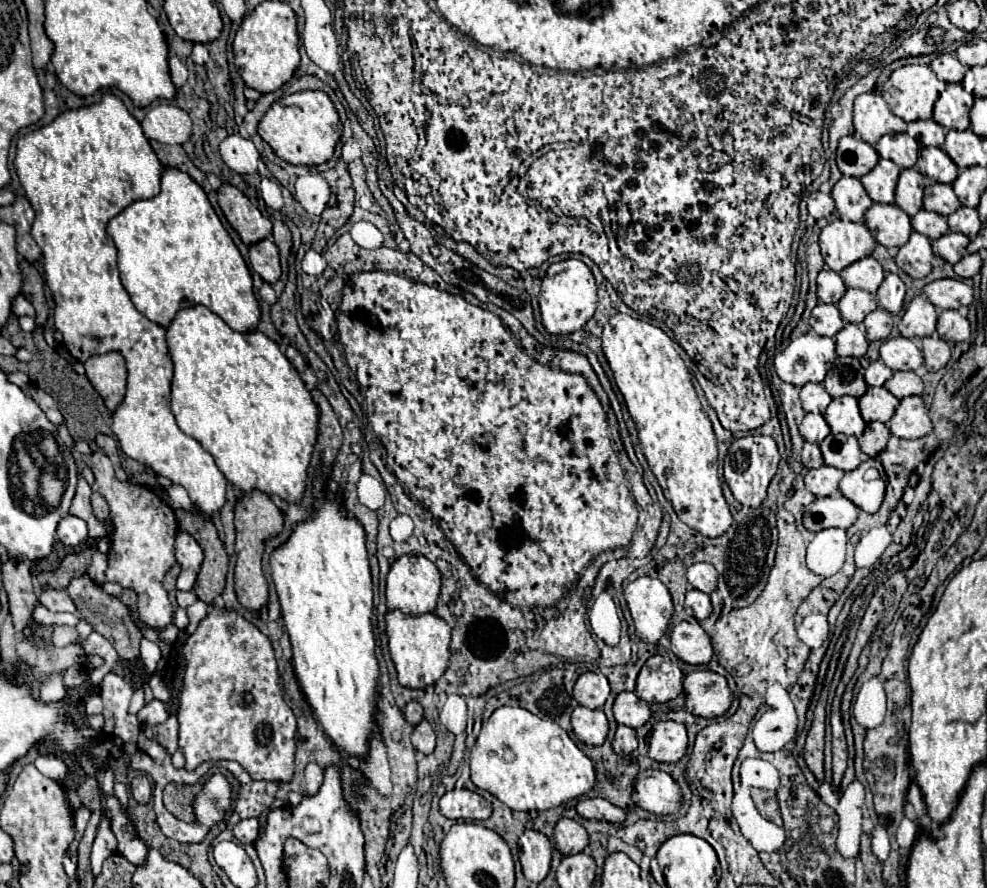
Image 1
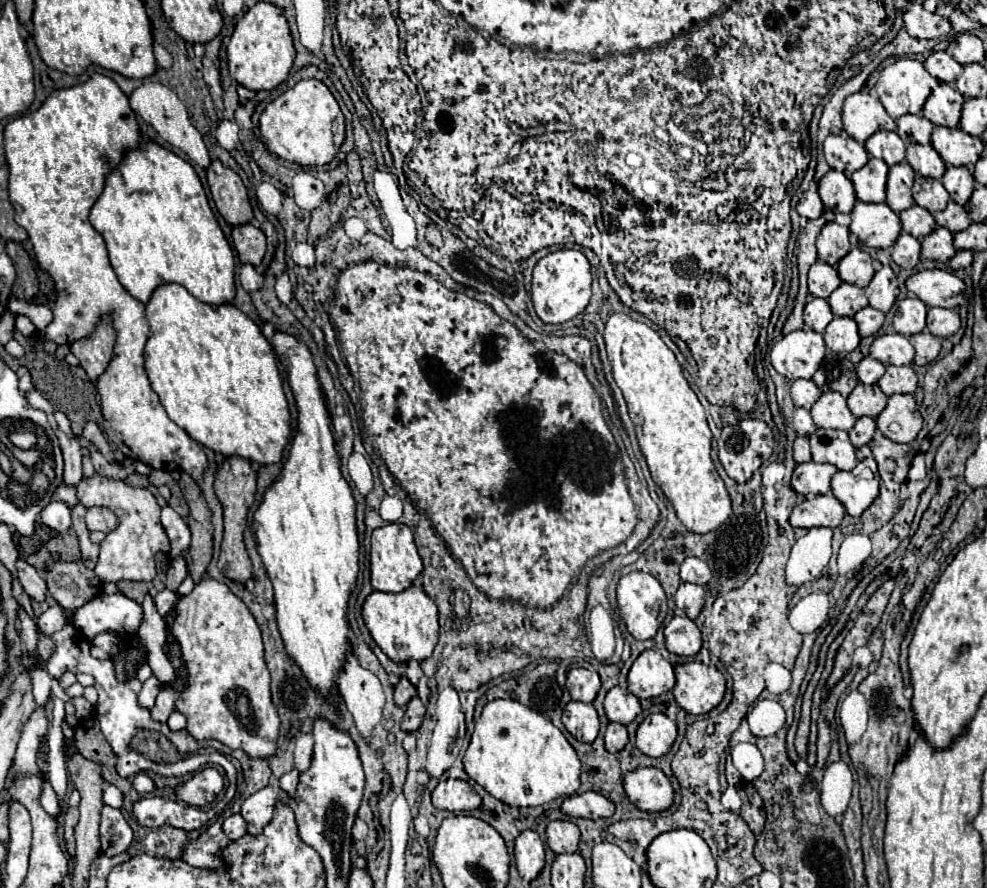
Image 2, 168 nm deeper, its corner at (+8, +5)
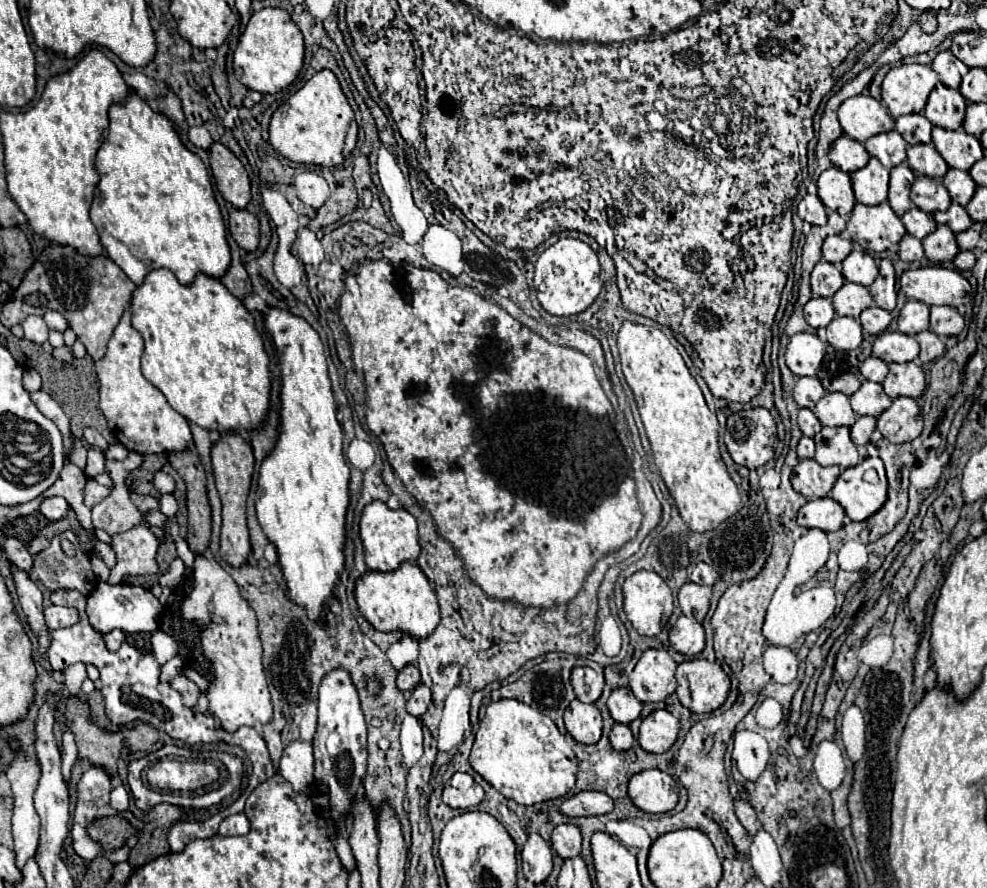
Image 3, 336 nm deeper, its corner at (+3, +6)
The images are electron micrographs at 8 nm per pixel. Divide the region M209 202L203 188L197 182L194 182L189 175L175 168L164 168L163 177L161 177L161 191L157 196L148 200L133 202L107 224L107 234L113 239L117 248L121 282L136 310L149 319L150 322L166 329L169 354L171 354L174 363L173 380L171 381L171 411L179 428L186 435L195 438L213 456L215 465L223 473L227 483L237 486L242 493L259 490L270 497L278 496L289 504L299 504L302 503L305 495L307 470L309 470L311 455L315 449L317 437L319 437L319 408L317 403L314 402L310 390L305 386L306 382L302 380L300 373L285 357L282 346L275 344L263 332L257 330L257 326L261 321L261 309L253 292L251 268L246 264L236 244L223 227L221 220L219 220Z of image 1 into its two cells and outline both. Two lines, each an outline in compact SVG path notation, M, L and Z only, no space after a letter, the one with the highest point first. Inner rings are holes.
M164 168L159 194L127 206L107 224L107 234L117 248L121 282L136 310L150 322L166 329L179 310L202 305L232 330L247 334L261 321L251 268L209 202L189 175Z
M197 305L185 307L179 310L169 328L166 328L166 340L169 347L169 354L174 363L173 380L171 381L171 411L175 416L177 425L186 435L192 436L213 456L215 465L225 476L227 483L237 486L242 493L250 493L255 490L267 494L267 496L278 496L281 500L289 504L299 504L303 501L305 488L307 488L307 475L309 470L309 462L311 455L319 437L319 408L314 402L313 396L305 386L300 373L297 372L289 359L285 357L282 346L275 344L263 332L253 330L247 334L241 334L232 330L217 314L213 314L212 310L205 306Z

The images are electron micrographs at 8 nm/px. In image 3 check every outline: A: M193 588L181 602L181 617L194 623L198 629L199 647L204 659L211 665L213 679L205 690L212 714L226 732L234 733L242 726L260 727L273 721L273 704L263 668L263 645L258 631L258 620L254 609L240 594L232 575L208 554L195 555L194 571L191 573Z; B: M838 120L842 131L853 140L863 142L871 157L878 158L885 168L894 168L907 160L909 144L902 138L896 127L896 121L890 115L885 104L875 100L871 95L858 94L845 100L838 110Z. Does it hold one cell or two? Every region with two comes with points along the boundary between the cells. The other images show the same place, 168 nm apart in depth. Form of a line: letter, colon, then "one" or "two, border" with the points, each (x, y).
A: one
B: two, border (894, 129), (876, 133), (865, 143)

